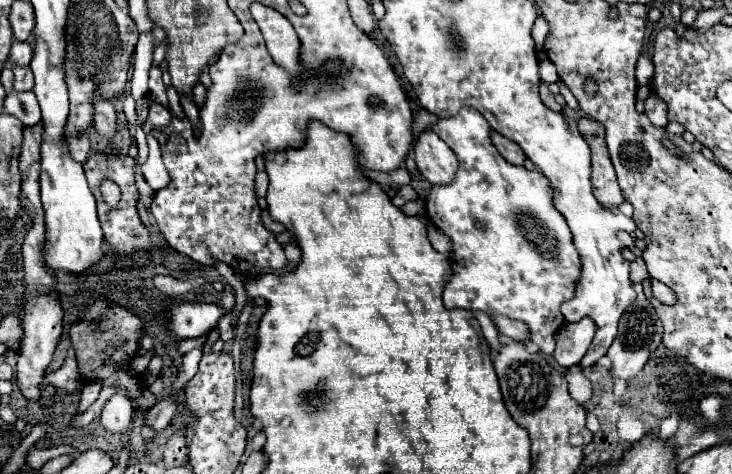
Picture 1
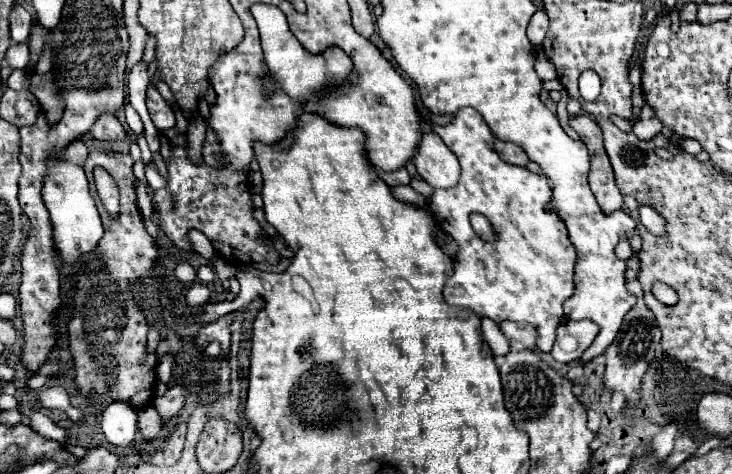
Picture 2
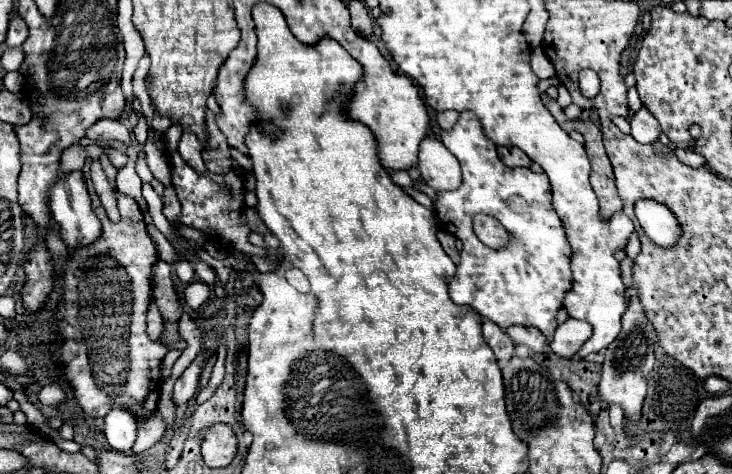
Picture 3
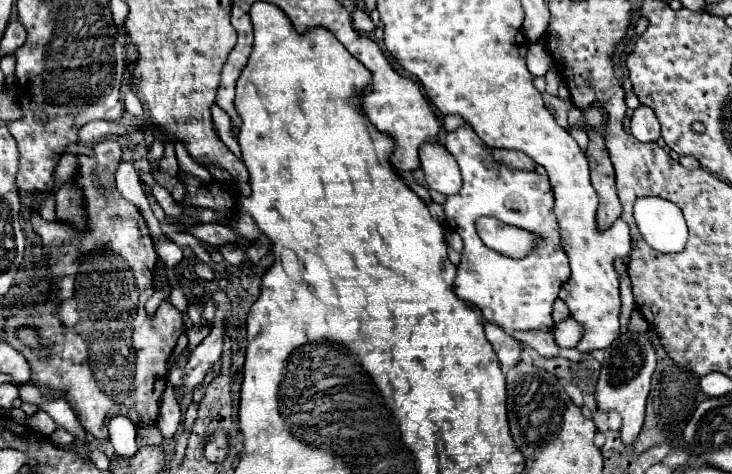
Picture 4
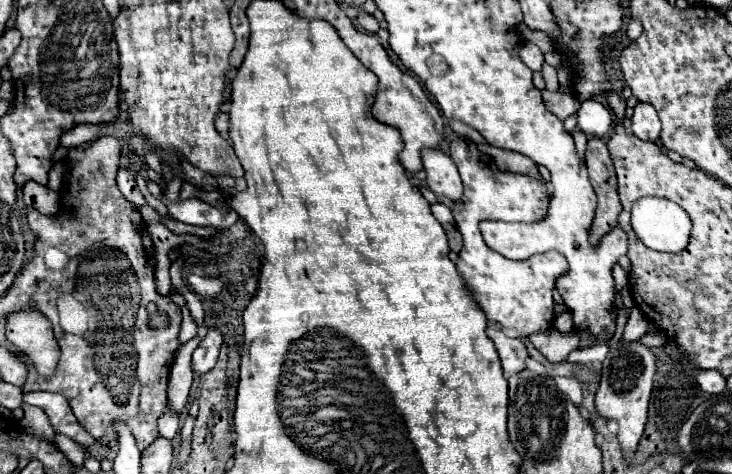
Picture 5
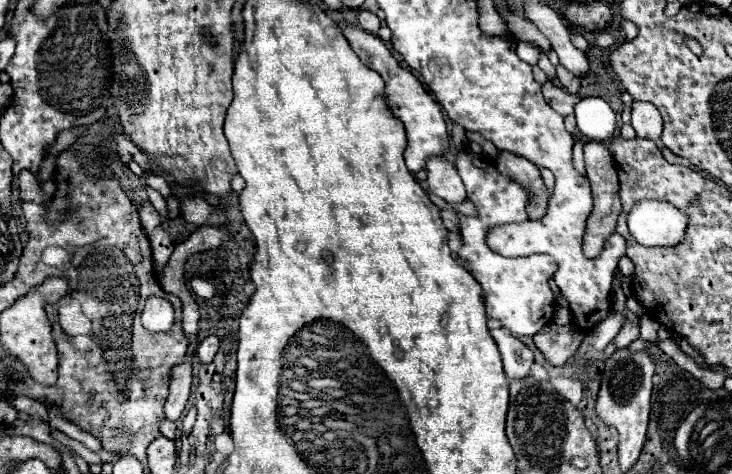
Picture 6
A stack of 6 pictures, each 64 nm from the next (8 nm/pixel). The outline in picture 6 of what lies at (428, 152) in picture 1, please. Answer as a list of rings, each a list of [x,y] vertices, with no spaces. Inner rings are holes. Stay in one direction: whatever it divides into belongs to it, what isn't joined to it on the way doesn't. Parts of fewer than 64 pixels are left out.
[[[446,158],[428,160],[426,172],[428,172],[426,182],[432,194],[444,198],[452,206],[458,206],[466,200],[466,190],[458,176],[458,170]]]

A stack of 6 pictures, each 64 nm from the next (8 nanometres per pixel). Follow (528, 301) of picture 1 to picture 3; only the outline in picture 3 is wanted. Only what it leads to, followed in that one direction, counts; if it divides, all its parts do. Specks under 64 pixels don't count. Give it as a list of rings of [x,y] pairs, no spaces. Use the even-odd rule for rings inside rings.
[[[462,112],[456,126],[448,132],[440,132],[440,140],[444,146],[458,158],[462,166],[462,186],[452,192],[438,192],[438,200],[434,202],[436,216],[446,232],[462,240],[462,260],[456,266],[456,274],[450,280],[450,298],[456,304],[472,306],[482,318],[492,320],[502,330],[510,326],[534,326],[542,334],[546,334],[548,340],[552,340],[552,334],[556,330],[556,312],[562,306],[564,292],[570,288],[572,272],[570,272],[570,256],[572,248],[568,248],[564,228],[560,224],[560,218],[556,216],[552,208],[552,192],[550,182],[546,174],[536,174],[530,168],[510,168],[504,162],[498,160],[496,146],[488,142],[488,138],[482,134],[480,122],[470,112]],[[476,214],[488,214],[498,218],[504,228],[512,234],[512,242],[508,250],[492,250],[484,246],[478,236],[472,230],[472,216]]]

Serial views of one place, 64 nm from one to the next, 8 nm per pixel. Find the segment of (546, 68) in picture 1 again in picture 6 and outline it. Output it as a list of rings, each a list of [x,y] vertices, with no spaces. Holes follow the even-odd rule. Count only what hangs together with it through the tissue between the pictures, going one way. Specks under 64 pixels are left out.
[[[518,42],[516,52],[518,52],[518,56],[520,56],[524,62],[528,62],[528,64],[536,64],[536,62],[538,62],[538,50],[532,48],[532,46],[526,44],[526,42]]]

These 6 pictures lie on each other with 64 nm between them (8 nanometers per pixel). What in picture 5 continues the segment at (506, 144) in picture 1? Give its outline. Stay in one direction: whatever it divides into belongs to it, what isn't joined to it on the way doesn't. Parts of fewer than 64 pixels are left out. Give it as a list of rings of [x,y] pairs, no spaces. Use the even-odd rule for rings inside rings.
[[[482,146],[480,150],[486,152],[486,154],[490,154],[490,156],[494,158],[496,166],[498,166],[502,172],[524,174],[524,176],[530,176],[532,180],[542,180],[540,172],[538,172],[538,166],[536,166],[530,158],[526,158],[526,156],[518,154],[518,152],[498,150],[498,148],[494,148],[494,146]]]

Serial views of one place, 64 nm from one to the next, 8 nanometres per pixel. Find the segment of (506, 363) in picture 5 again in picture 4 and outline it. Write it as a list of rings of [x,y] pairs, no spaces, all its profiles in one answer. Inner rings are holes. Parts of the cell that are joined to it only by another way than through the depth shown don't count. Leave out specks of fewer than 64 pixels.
[[[486,324],[484,326],[486,330],[486,338],[488,342],[494,346],[496,354],[498,354],[498,360],[500,360],[500,366],[504,372],[508,372],[510,368],[514,368],[518,362],[520,362],[520,356],[522,356],[522,346],[518,340],[514,340],[512,336],[508,336],[502,328],[498,328],[496,324]]]

